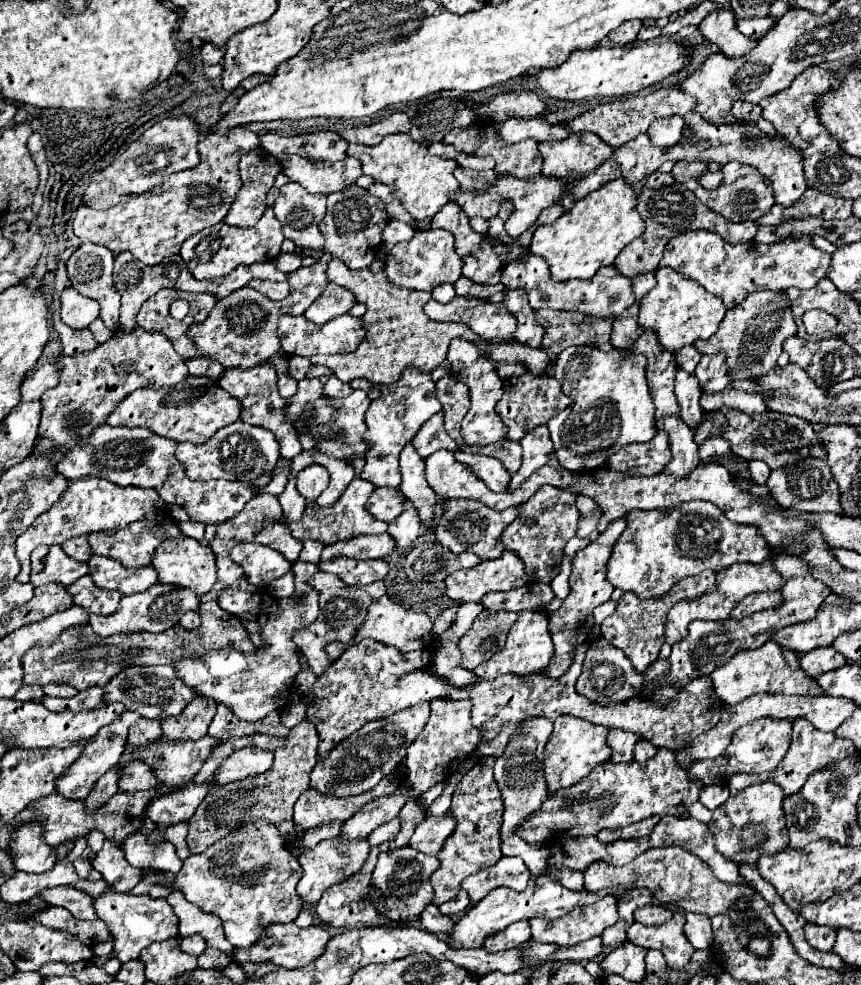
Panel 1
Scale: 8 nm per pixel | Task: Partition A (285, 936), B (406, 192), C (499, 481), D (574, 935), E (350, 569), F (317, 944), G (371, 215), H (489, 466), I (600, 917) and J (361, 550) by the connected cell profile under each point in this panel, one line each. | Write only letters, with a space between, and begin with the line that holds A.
A F
B
C H
D I
E
G
J

